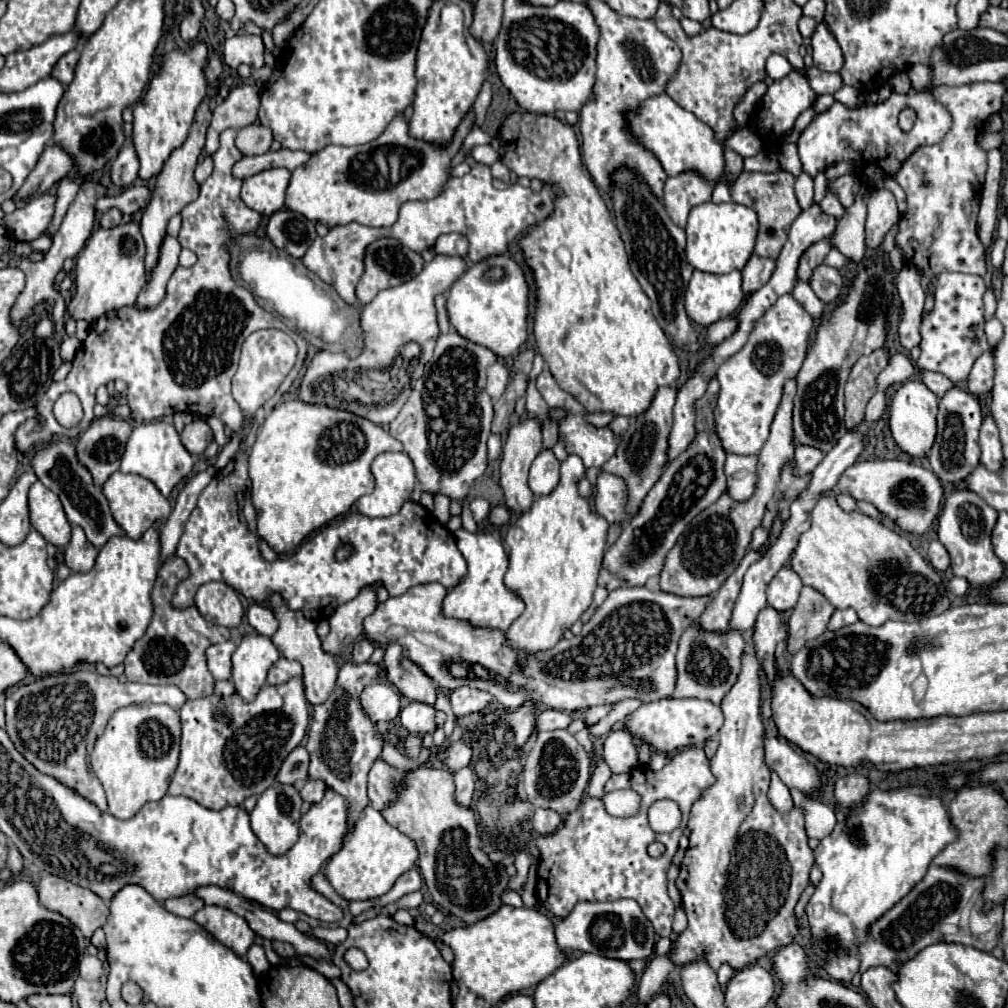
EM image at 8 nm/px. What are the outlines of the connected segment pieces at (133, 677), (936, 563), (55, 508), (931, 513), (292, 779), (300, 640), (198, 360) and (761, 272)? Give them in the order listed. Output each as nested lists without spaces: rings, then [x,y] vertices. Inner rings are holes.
[[[170,557],[158,569],[158,579],[152,591],[154,617],[142,641],[126,655],[124,675],[128,681],[152,683],[152,685],[178,685],[188,699],[198,699],[214,693],[214,677],[206,667],[206,649],[208,645],[224,643],[230,639],[230,629],[218,627],[206,621],[196,607],[186,607],[182,611],[170,605],[174,587],[186,577],[186,563],[178,557]]]
[[[932,541],[932,543],[930,543],[928,559],[930,559],[930,563],[932,563],[932,567],[934,567],[936,571],[946,571],[948,565],[950,565],[948,551],[946,551],[946,547],[944,547],[940,541]]]
[[[36,481],[28,491],[28,507],[32,527],[52,545],[64,547],[68,537],[68,519],[56,493]]]
[[[862,461],[850,465],[836,483],[836,489],[854,497],[870,501],[880,513],[894,519],[904,531],[922,535],[932,527],[932,521],[940,513],[942,485],[938,477],[920,465],[906,461]]]
[[[300,745],[286,757],[278,773],[278,781],[300,787],[302,783],[306,783],[306,779],[308,779],[308,751]]]
[[[274,603],[272,607],[276,619],[280,621],[280,627],[276,631],[274,645],[280,647],[282,655],[286,659],[294,659],[298,663],[302,663],[302,683],[304,683],[304,693],[308,703],[318,705],[322,701],[326,701],[326,695],[330,695],[330,691],[334,691],[334,679],[338,675],[338,663],[334,661],[334,657],[330,653],[326,653],[320,645],[320,639],[316,635],[316,623],[310,623],[308,619],[302,619],[302,613],[294,615],[294,611],[282,611],[282,607],[278,607],[278,603]]]
[[[236,129],[222,131],[220,147],[212,155],[212,175],[200,185],[198,199],[182,209],[182,229],[178,241],[182,248],[194,251],[198,255],[198,261],[188,269],[176,267],[166,285],[166,295],[160,305],[152,309],[138,309],[136,305],[120,307],[108,311],[92,323],[88,337],[76,351],[74,365],[68,377],[64,381],[52,383],[44,397],[38,401],[38,411],[44,417],[44,425],[38,427],[36,419],[26,419],[14,431],[14,443],[22,455],[32,455],[38,447],[48,445],[50,441],[54,441],[54,437],[60,435],[76,439],[94,419],[96,389],[116,379],[122,379],[128,387],[126,401],[130,407],[130,417],[136,423],[164,419],[182,411],[190,415],[214,415],[222,419],[226,427],[230,427],[230,431],[240,433],[246,419],[230,393],[230,381],[238,369],[242,343],[250,333],[260,329],[280,329],[284,333],[290,333],[300,349],[294,371],[286,377],[276,395],[266,403],[266,411],[280,403],[284,393],[296,381],[306,361],[308,343],[298,333],[290,331],[278,317],[264,311],[254,301],[250,291],[232,281],[230,253],[226,251],[228,241],[254,233],[262,223],[262,215],[246,207],[240,199],[242,181],[232,175],[232,167],[244,155],[234,145],[234,139]],[[66,391],[76,393],[84,407],[82,423],[72,429],[62,427],[52,415],[56,399]]]
[[[752,255],[746,263],[746,267],[742,269],[742,287],[746,295],[752,295],[754,291],[758,291],[764,283],[768,283],[768,279],[772,277],[776,269],[776,259],[770,257],[758,257]]]

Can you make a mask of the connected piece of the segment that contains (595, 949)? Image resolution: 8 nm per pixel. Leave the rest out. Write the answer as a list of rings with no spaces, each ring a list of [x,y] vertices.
[[[628,899],[610,901],[610,903],[578,903],[572,913],[564,919],[552,917],[556,925],[556,939],[564,951],[582,951],[596,953],[608,959],[632,961],[646,959],[654,955],[656,947],[656,931],[652,923],[642,913],[640,905]]]

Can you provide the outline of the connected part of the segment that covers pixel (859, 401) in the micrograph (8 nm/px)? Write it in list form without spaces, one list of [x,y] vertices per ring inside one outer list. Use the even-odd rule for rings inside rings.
[[[876,349],[874,353],[860,357],[848,377],[846,383],[846,427],[856,427],[864,421],[866,403],[876,393],[876,377],[888,365],[888,353],[884,349]]]

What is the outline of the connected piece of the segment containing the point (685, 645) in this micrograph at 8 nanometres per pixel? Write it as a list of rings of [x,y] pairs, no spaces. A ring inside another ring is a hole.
[[[692,621],[690,627],[682,633],[678,653],[676,653],[676,667],[678,667],[678,687],[674,691],[674,697],[678,699],[706,699],[716,705],[720,705],[722,695],[730,691],[734,685],[734,679],[740,671],[742,651],[746,649],[746,643],[736,629],[728,629],[724,633],[718,631],[704,631],[698,627],[698,621]]]

